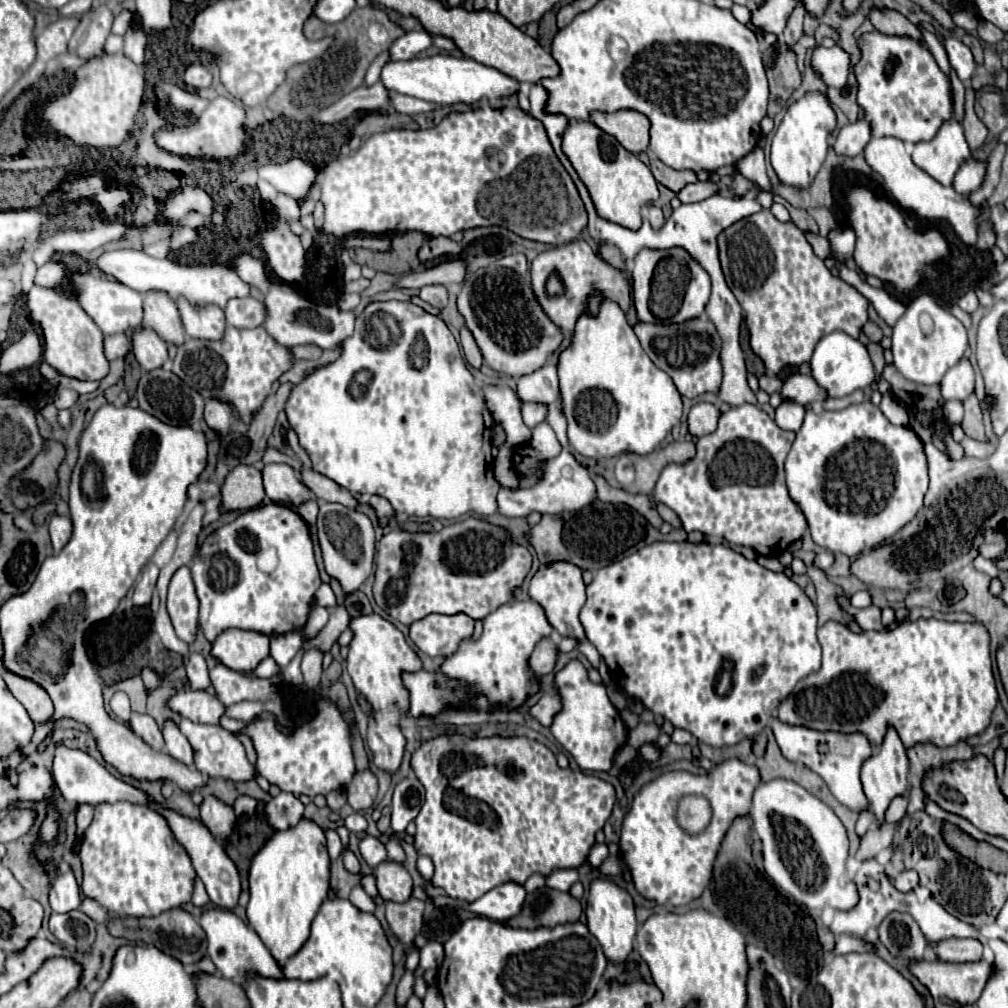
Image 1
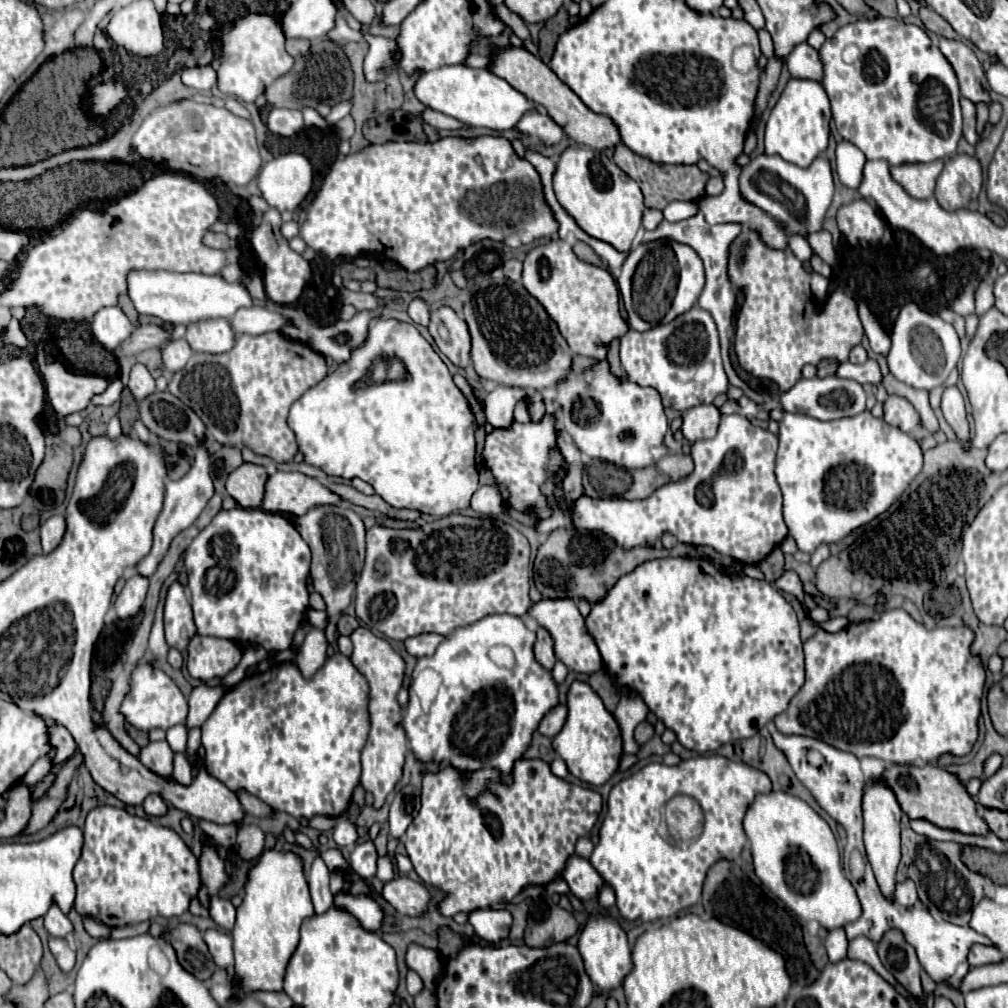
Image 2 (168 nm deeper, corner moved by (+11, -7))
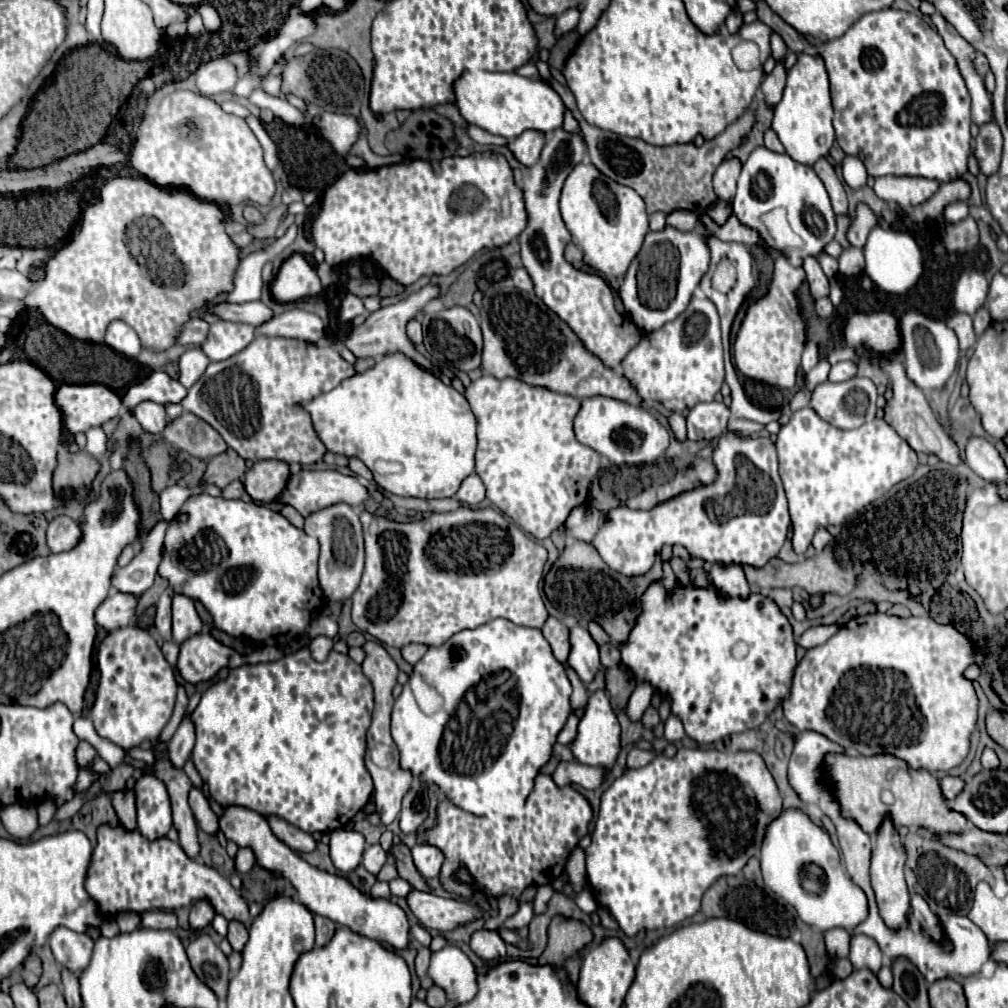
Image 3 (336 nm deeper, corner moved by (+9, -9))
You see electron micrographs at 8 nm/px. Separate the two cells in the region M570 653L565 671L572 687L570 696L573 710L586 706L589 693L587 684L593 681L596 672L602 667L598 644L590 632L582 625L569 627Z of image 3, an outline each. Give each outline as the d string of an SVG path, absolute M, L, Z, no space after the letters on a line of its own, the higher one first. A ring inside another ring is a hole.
M582 625L569 627L569 643L570 653L566 665L575 671L580 681L587 686L602 667L599 646L592 639L588 629Z
M565 665L565 671L572 687L570 701L573 710L584 708L589 696L589 693L586 689L587 686L585 686L584 683L580 681L580 678L578 678L578 674L569 666Z

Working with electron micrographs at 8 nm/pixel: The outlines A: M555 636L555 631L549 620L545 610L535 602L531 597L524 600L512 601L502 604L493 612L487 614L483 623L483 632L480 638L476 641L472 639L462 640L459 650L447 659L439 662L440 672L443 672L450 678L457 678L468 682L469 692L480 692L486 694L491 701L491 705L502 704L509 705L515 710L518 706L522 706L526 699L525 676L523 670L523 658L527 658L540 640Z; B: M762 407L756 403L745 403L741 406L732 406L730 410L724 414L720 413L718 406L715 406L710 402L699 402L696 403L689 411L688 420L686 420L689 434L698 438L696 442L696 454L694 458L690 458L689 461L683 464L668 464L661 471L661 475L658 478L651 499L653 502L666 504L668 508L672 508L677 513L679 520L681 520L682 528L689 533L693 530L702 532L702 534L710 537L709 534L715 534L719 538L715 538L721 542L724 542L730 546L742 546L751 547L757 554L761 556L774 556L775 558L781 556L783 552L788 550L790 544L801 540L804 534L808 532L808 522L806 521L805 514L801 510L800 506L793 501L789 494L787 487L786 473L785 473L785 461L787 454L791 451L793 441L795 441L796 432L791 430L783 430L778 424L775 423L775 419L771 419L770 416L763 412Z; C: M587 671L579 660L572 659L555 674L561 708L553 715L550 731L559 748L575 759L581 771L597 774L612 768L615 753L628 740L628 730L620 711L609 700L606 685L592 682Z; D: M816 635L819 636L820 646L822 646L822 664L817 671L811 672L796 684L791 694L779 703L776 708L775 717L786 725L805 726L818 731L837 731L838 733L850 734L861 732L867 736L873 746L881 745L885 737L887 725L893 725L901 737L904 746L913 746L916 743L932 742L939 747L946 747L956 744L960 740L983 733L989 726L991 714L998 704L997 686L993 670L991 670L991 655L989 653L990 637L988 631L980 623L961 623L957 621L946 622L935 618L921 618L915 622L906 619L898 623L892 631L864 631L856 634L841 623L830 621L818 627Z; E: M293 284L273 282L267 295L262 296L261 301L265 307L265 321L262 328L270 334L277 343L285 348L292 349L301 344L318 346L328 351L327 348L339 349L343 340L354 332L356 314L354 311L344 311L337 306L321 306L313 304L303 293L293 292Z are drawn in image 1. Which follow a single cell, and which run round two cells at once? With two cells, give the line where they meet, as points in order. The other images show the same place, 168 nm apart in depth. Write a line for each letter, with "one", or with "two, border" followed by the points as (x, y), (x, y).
A: one
B: two, border (720, 413), (716, 427), (710, 433), (701, 435), (698, 438)
C: one
D: one
E: one

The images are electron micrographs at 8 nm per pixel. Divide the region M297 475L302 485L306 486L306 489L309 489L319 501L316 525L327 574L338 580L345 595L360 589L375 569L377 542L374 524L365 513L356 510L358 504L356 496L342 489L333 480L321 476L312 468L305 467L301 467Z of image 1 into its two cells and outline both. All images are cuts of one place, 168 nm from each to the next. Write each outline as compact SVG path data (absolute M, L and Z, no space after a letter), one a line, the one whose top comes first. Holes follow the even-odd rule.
M301 467L298 470L299 480L310 493L314 494L314 498L318 501L337 503L346 506L346 508L356 509L358 502L356 496L351 495L348 490L344 490L338 486L333 480L312 470L312 468Z
M324 501L318 505L316 525L324 568L329 576L338 580L347 595L360 589L375 569L377 542L374 524L365 513L356 509Z

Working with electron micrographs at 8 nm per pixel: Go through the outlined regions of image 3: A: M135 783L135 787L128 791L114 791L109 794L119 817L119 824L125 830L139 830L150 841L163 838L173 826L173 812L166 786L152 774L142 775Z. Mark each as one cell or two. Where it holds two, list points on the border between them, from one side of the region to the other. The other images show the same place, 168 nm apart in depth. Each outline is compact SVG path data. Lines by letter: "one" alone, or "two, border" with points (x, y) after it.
A: two, border (135, 787), (136, 808), (137, 828)

